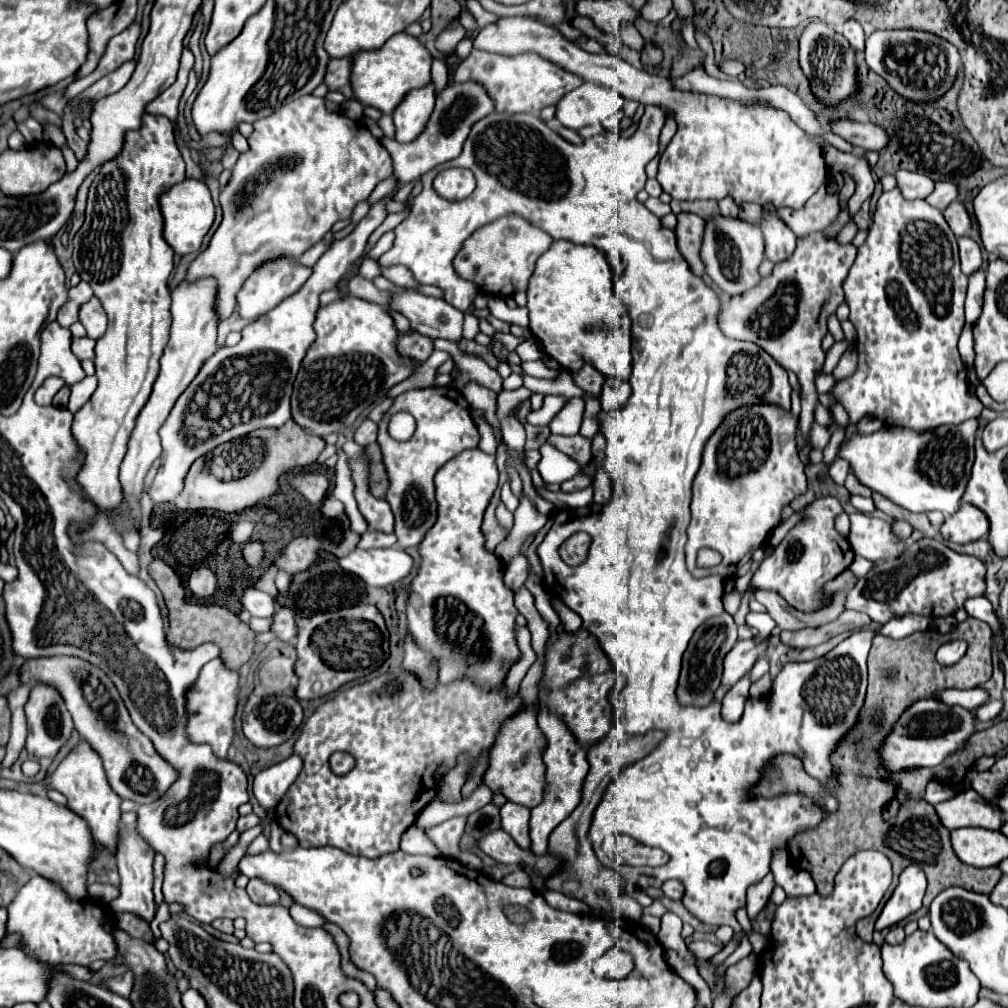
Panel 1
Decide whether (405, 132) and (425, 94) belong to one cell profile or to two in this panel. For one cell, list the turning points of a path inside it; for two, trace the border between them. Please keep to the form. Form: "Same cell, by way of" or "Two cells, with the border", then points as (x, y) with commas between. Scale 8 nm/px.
Same cell, by way of (411, 113)

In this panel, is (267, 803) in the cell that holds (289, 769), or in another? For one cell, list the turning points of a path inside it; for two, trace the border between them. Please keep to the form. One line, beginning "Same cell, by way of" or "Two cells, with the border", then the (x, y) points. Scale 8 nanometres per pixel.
Same cell, by way of (260, 786)

